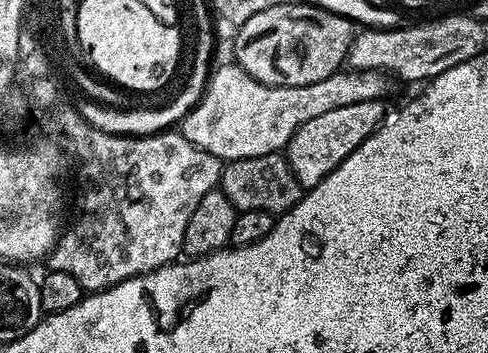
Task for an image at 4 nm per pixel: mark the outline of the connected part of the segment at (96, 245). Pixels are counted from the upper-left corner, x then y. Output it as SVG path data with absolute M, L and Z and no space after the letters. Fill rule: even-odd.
M178 130L157 132L151 136L134 136L134 142L114 142L114 146L124 146L124 156L130 160L124 162L130 166L130 176L118 176L122 182L114 184L110 188L110 198L116 200L114 206L102 206L110 204L108 200L98 200L98 208L90 200L84 204L84 208L76 208L75 220L69 221L68 227L58 238L58 244L48 257L48 264L55 272L72 274L76 282L87 293L103 292L114 284L124 282L133 276L148 274L157 268L163 268L165 264L175 263L183 255L182 243L184 242L184 230L188 230L188 218L192 218L192 212L204 198L204 194L215 191L219 187L223 161L217 160L212 154L200 150L188 138Z

